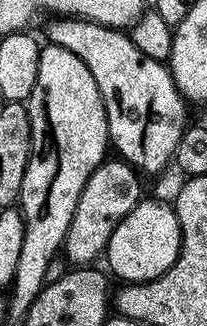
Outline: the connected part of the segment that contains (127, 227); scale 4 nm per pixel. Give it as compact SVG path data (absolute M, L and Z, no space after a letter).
M141 198L137 204L119 223L114 226L114 230L106 245L103 260L109 263L108 271L114 277L118 276L118 281L131 284L142 284L144 280L154 280L162 276L171 265L175 263L181 254L181 223L177 213L173 211L172 203L164 204L161 200L146 200Z

